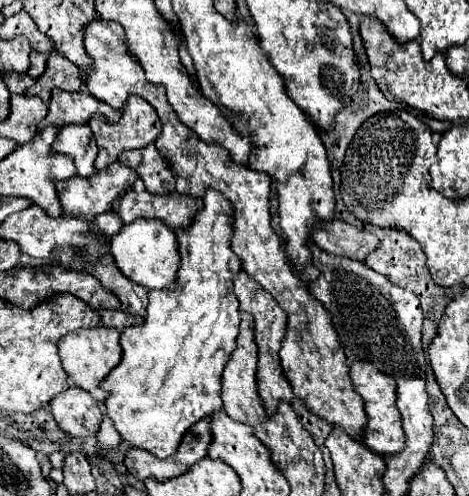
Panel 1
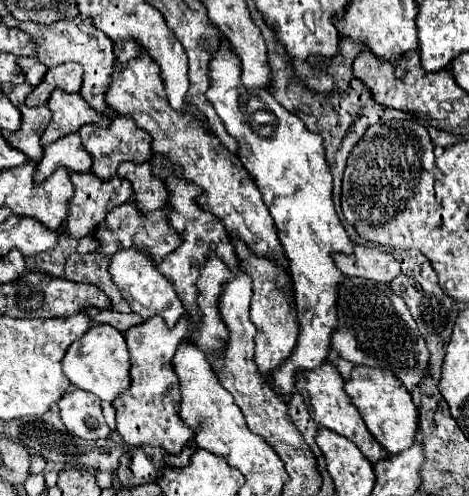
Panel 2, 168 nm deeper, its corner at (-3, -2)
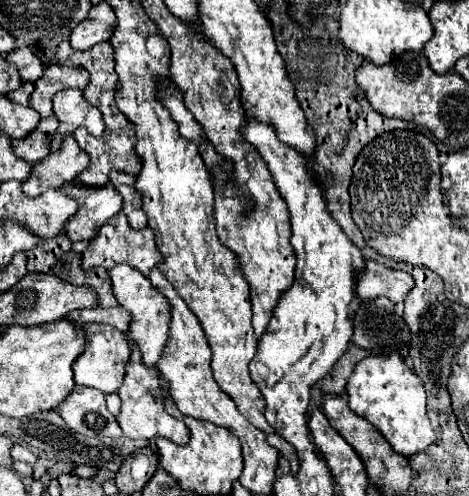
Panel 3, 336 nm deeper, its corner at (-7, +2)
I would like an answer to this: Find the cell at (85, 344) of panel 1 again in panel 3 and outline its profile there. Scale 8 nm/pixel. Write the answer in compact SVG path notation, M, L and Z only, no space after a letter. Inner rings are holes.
M86 324L82 326L82 329L88 342L86 342L84 352L72 364L74 382L78 386L96 388L104 394L118 392L118 388L124 380L124 366L130 360L130 342L126 340L126 336L120 330L116 330L108 324Z

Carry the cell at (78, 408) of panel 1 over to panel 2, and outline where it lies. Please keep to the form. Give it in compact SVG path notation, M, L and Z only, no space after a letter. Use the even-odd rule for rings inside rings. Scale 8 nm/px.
M70 390L66 392L60 402L60 418L68 432L74 436L96 440L96 438L108 438L110 428L104 422L102 410L100 410L100 398L84 392L84 390Z

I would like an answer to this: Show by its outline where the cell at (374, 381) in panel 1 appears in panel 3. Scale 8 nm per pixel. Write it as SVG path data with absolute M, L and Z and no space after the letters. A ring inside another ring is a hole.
M378 354L360 360L346 384L350 396L348 406L358 416L366 418L402 456L422 452L432 444L432 426L426 414L426 392L422 380L404 364L400 354Z

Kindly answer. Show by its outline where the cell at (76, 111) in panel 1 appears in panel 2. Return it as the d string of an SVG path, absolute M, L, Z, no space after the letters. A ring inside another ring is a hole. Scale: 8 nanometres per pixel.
M54 90L48 108L52 110L52 120L42 134L42 146L64 138L70 132L76 132L84 124L96 124L102 128L110 126L110 116L96 112L80 94L68 94L64 90Z

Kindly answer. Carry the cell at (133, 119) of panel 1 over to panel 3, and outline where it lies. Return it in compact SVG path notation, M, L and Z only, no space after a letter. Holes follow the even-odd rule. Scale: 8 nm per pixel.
M128 123L120 134L106 132L102 138L90 136L84 128L74 132L74 138L82 152L90 156L88 168L80 172L74 182L82 182L86 186L102 186L106 184L106 176L112 170L138 174L140 172L140 158L134 154L134 125Z

